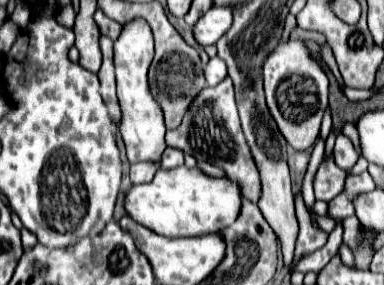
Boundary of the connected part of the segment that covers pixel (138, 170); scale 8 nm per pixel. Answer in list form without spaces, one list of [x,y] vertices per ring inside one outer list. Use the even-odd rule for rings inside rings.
[[[131,164],[131,184],[143,184],[149,182],[155,172],[157,172],[159,164]]]

